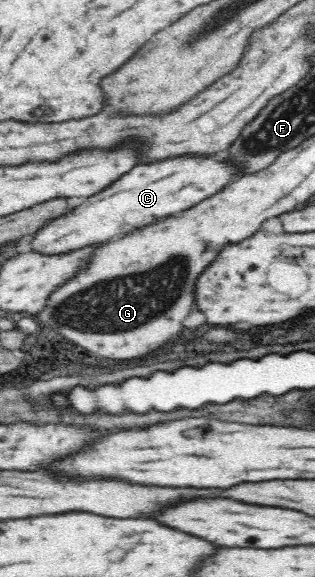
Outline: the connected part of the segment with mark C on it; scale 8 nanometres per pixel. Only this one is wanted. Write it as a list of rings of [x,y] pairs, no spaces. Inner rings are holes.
[[[223,153],[172,156],[139,164],[111,186],[77,201],[73,208],[40,226],[32,234],[31,250],[41,256],[63,256],[81,248],[102,245],[211,198],[245,172],[244,164],[226,158]]]

